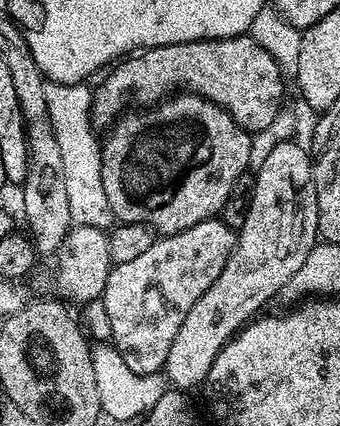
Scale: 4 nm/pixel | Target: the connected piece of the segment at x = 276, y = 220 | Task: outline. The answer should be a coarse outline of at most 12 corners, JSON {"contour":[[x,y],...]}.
{"contour":[[310,153],[256,165],[219,278],[187,310],[163,375],[211,362],[318,243]]}

